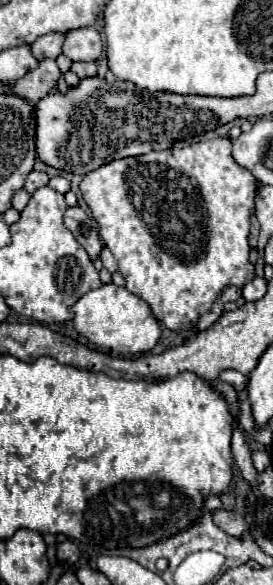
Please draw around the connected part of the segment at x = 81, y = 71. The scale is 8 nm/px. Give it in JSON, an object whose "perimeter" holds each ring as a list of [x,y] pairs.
{"perimeter":[[[88,61],[88,63],[72,63],[72,69],[70,71],[74,71],[80,79],[84,79],[84,77],[94,77],[96,71],[98,71],[98,67],[96,67],[94,61]]]}

